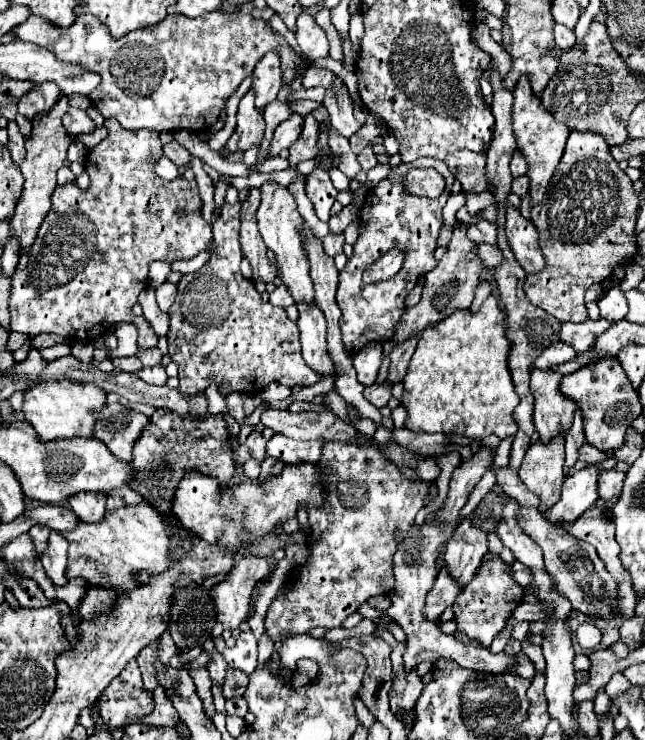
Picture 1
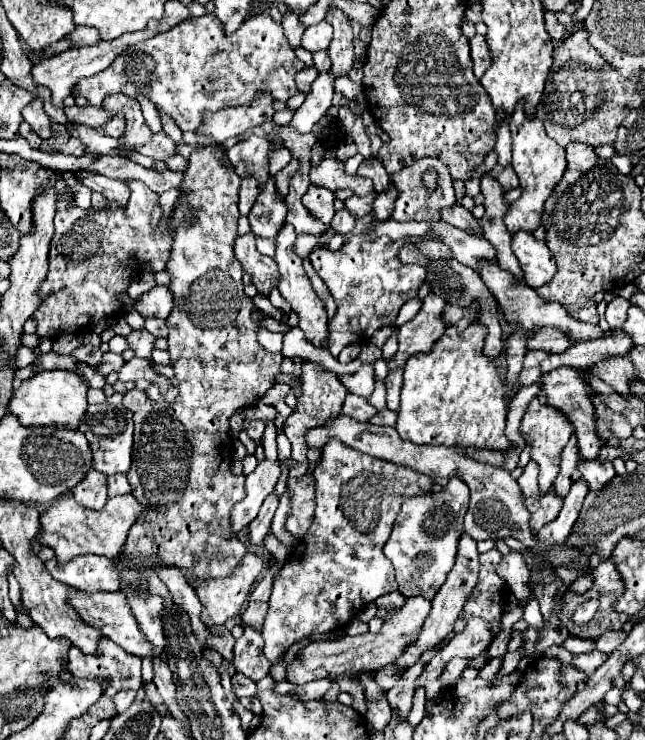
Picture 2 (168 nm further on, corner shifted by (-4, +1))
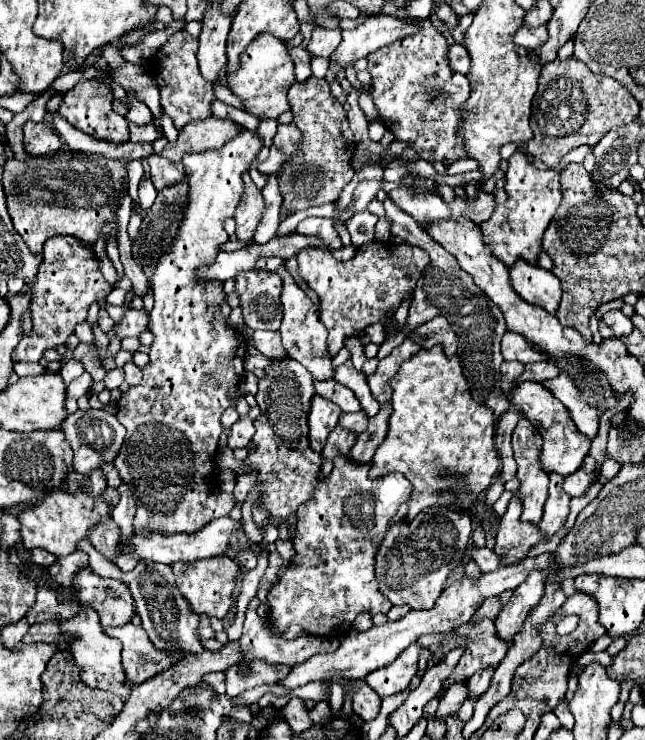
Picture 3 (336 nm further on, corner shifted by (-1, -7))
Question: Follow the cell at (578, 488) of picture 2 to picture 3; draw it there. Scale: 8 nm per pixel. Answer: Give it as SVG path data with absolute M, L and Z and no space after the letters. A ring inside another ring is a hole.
M532 571L526 583L522 583L518 589L514 589L512 599L502 607L500 615L496 617L496 631L498 637L508 643L508 647L514 645L514 635L522 629L524 619L532 611L534 605L538 605L540 597L544 595L544 575L546 571Z

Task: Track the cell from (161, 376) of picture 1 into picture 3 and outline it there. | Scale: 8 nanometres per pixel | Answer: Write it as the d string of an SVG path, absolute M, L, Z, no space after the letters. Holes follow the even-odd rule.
M112 369L112 371L108 371L106 377L104 377L104 387L106 387L108 391L112 391L112 389L118 389L122 381L124 381L124 371L122 371L122 369Z

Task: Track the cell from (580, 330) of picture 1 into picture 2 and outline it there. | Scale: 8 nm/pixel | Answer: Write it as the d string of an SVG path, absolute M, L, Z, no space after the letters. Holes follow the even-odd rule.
M543 327L533 337L529 337L527 347L529 349L545 349L545 351L551 351L551 353L563 353L575 343L577 341L571 341L571 337L567 337L567 333L563 333L561 329Z

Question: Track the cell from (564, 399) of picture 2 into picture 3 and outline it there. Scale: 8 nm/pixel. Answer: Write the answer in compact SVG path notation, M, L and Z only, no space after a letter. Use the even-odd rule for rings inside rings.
M540 383L516 385L510 393L510 401L522 411L522 415L534 425L534 429L544 439L542 453L540 453L540 463L544 465L544 471L558 473L562 477L568 477L570 473L574 473L582 465L584 457L588 455L590 439L576 429L574 421L570 421L570 415L564 409L564 405L560 401L556 401L556 397L552 397L552 393L546 387L542 387Z

